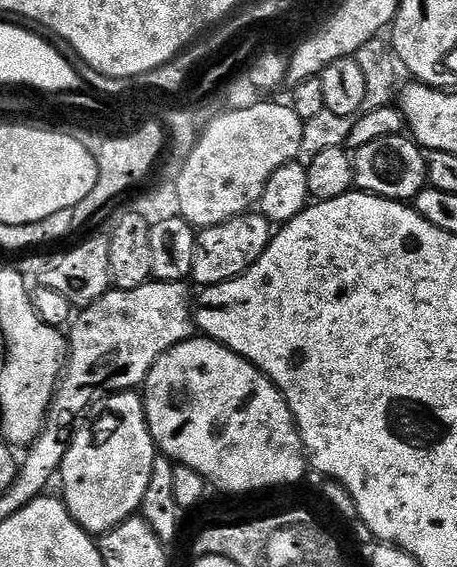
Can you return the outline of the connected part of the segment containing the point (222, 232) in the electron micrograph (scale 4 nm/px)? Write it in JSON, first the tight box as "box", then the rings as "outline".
{"box":[191,213,273,288],"outline":[[[244,213],[225,221],[216,227],[204,227],[198,232],[195,241],[195,264],[191,270],[193,279],[199,282],[200,288],[212,287],[218,283],[224,283],[230,279],[236,279],[238,275],[248,271],[261,257],[263,250],[271,244],[273,234],[272,224],[268,223],[259,213]]]}

